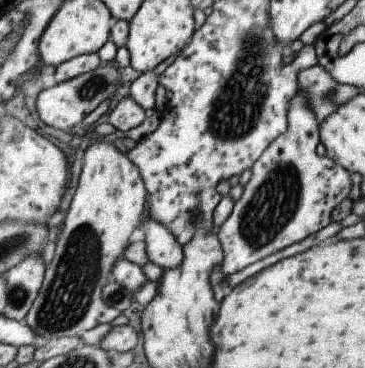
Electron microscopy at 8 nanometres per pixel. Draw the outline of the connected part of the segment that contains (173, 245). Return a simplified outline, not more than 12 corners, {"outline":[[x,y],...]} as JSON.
{"outline":[[148,215],[140,218],[146,256],[163,270],[181,264],[182,245]]}

